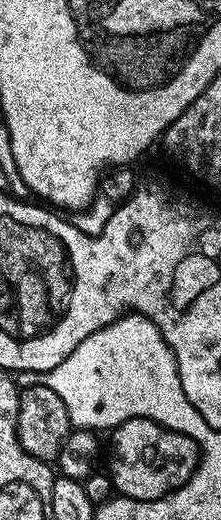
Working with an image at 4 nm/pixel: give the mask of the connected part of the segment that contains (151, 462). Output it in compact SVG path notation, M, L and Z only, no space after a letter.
M142 417L127 419L112 430L111 437L113 437L113 469L111 468L113 487L122 498L130 501L154 501L166 497L168 493L174 493L180 485L187 484L197 469L199 450L196 441L192 441L187 435L176 433L174 429L165 429L154 421Z

